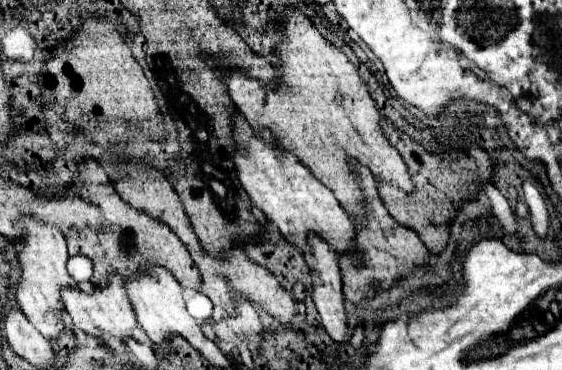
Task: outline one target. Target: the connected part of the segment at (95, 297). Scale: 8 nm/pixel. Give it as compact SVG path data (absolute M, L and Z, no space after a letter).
M110 275L110 287L94 287L92 293L80 289L64 289L62 299L74 321L74 327L80 329L82 333L92 335L98 341L104 341L104 337L112 337L120 343L134 339L134 329L138 327L136 313L124 289L124 281L118 279L118 275Z

